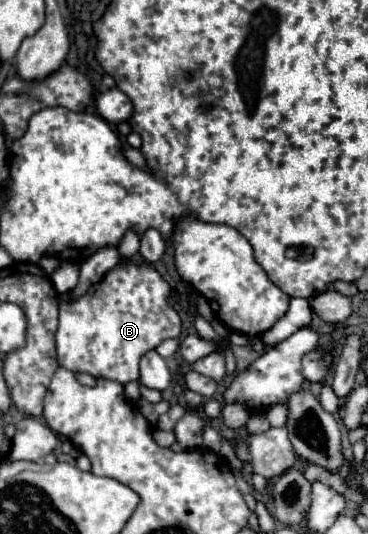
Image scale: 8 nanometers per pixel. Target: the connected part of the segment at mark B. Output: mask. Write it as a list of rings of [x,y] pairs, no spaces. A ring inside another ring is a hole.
[[[127,263],[111,269],[105,279],[91,287],[79,301],[67,303],[61,295],[57,359],[59,365],[93,377],[107,377],[125,385],[139,379],[139,359],[167,337],[179,337],[181,319],[167,303],[171,287],[161,279],[153,265]]]

